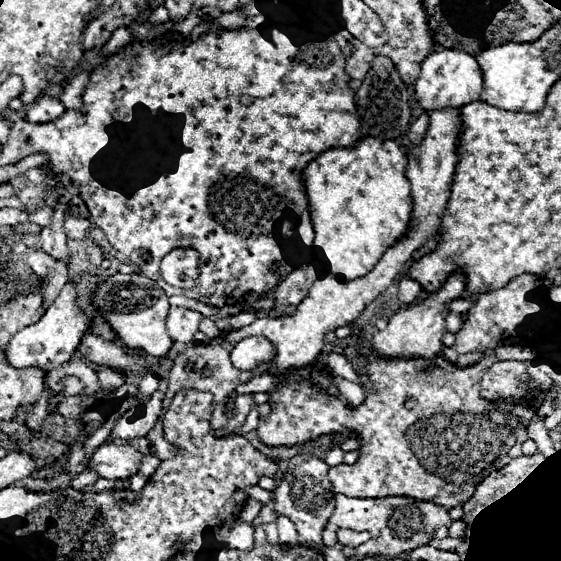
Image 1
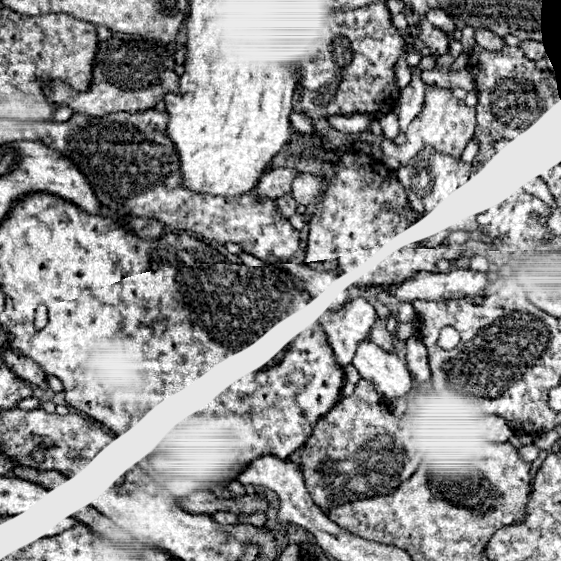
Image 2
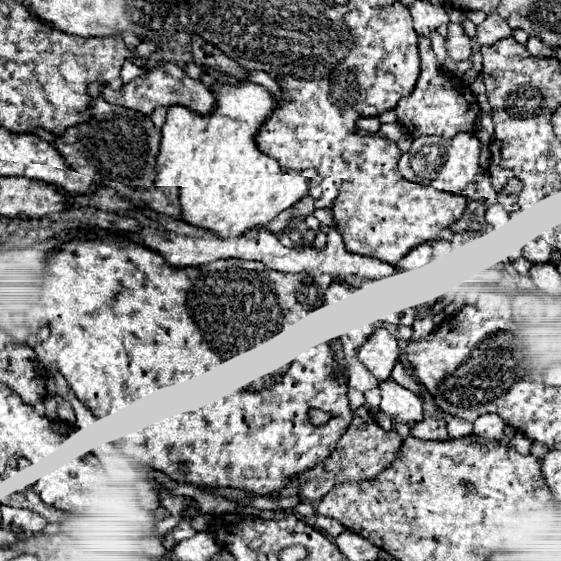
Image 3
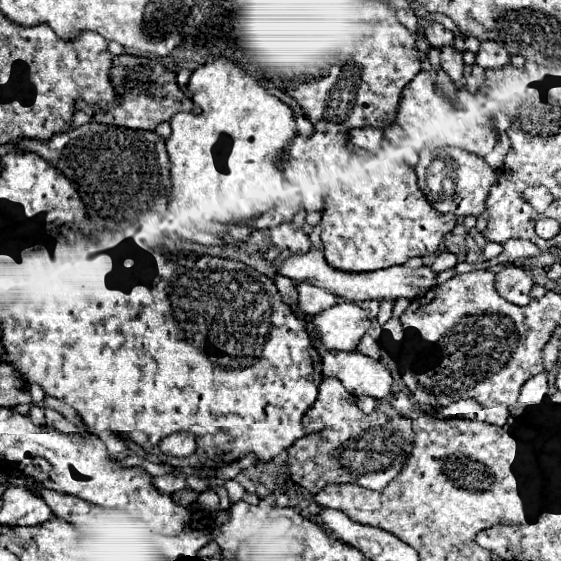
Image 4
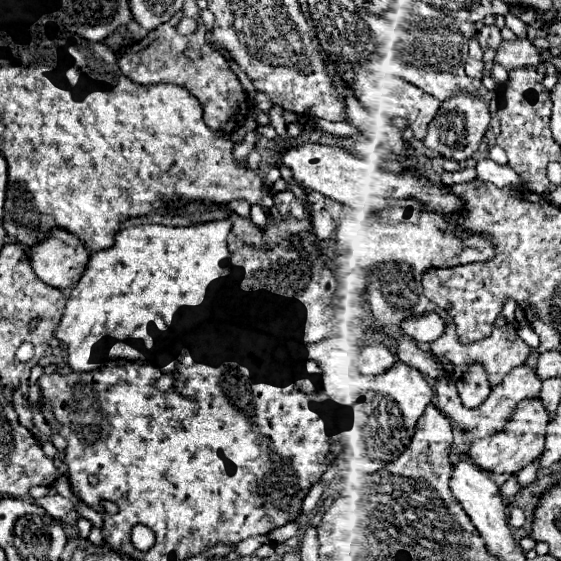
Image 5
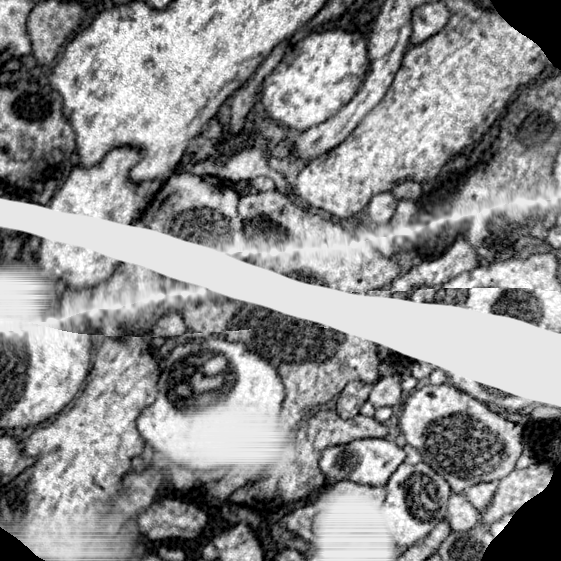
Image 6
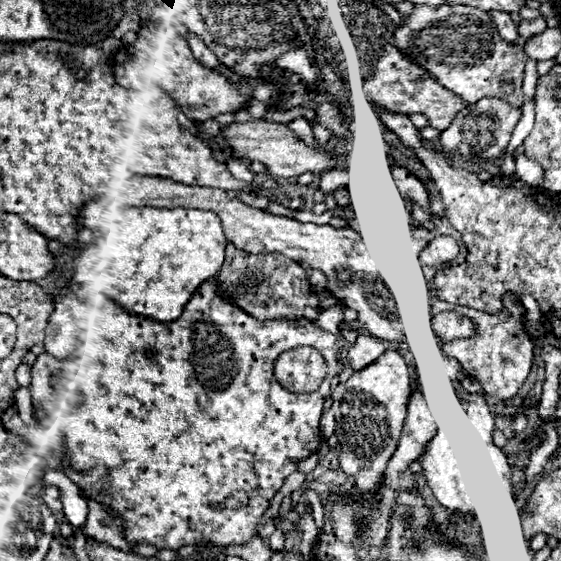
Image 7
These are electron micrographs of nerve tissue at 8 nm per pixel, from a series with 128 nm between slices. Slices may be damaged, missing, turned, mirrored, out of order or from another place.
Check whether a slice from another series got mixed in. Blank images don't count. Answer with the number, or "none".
6

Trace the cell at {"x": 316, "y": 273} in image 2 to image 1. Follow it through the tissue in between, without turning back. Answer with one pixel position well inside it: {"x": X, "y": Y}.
{"x": 182, "y": 322}

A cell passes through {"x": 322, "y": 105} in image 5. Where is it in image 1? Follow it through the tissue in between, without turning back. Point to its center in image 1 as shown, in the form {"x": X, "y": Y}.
{"x": 547, "y": 387}

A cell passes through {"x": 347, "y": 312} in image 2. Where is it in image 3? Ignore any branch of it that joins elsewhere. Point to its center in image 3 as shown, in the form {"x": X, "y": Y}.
{"x": 379, "y": 354}

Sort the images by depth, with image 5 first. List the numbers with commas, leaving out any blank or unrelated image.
5, 7, 1, 3, 4, 2

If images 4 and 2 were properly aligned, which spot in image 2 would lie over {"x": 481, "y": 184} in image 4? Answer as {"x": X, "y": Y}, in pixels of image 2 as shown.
{"x": 461, "y": 175}

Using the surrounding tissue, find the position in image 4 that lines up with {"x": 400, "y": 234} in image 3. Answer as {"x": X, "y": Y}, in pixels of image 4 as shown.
{"x": 391, "y": 246}

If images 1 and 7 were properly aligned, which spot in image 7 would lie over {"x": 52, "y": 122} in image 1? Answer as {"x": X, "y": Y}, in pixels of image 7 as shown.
{"x": 238, "y": 555}

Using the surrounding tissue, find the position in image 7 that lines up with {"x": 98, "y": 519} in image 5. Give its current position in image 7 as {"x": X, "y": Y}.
{"x": 86, "y": 509}

